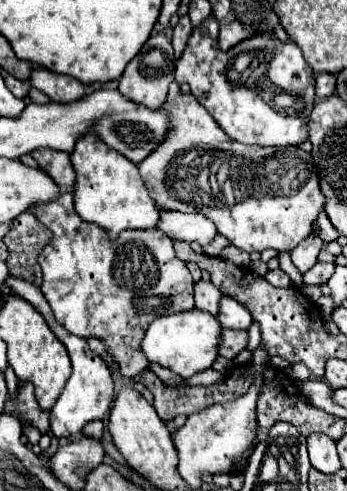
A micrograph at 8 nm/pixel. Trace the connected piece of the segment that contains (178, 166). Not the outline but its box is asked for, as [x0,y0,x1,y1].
[139,81,325,253]

